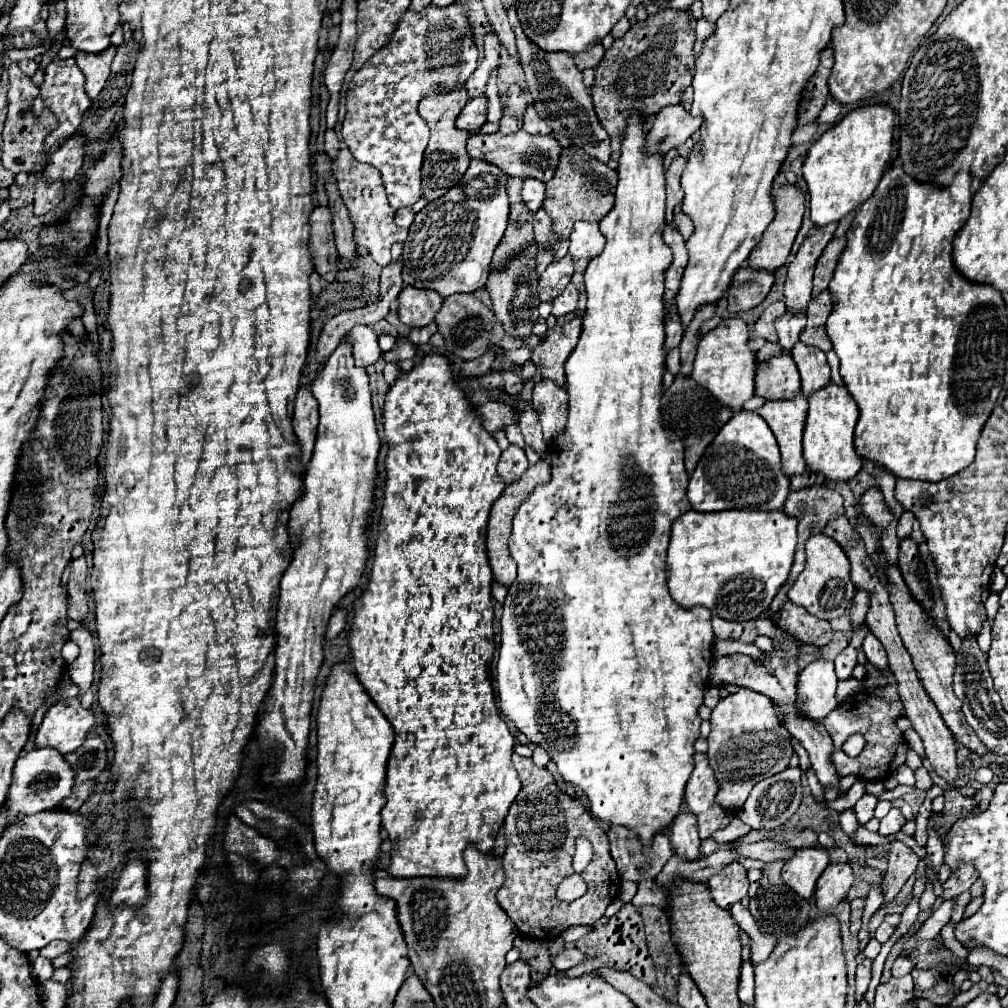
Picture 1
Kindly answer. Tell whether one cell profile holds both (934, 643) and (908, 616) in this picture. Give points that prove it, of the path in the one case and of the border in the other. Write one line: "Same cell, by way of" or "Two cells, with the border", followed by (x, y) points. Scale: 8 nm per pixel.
Same cell, by way of (909, 625)

